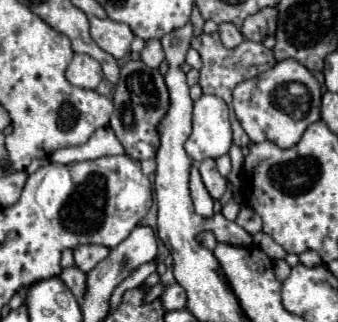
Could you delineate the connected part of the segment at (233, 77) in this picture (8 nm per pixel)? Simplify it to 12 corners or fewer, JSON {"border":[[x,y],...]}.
{"border":[[200,34],[192,48],[202,58],[202,92],[232,106],[242,80],[276,64],[272,50],[244,40],[222,46],[218,34]]}

